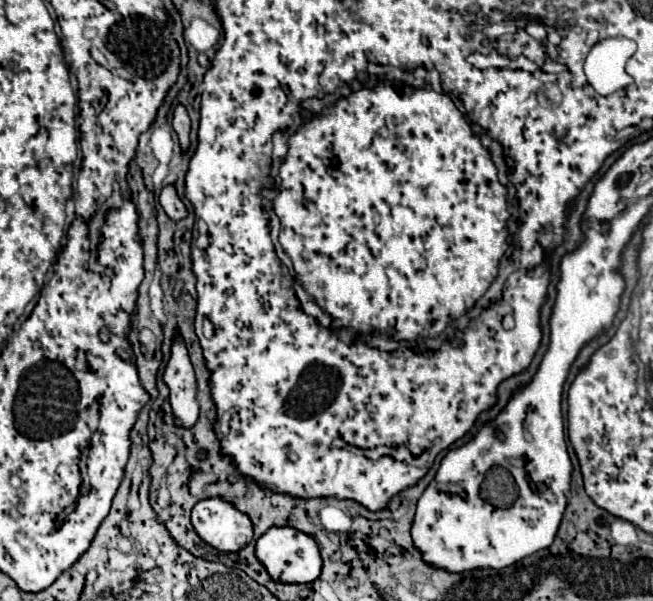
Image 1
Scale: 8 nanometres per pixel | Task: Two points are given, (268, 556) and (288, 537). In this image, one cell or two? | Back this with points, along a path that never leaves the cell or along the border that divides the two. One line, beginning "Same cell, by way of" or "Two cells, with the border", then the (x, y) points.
Same cell, by way of (280, 549)

